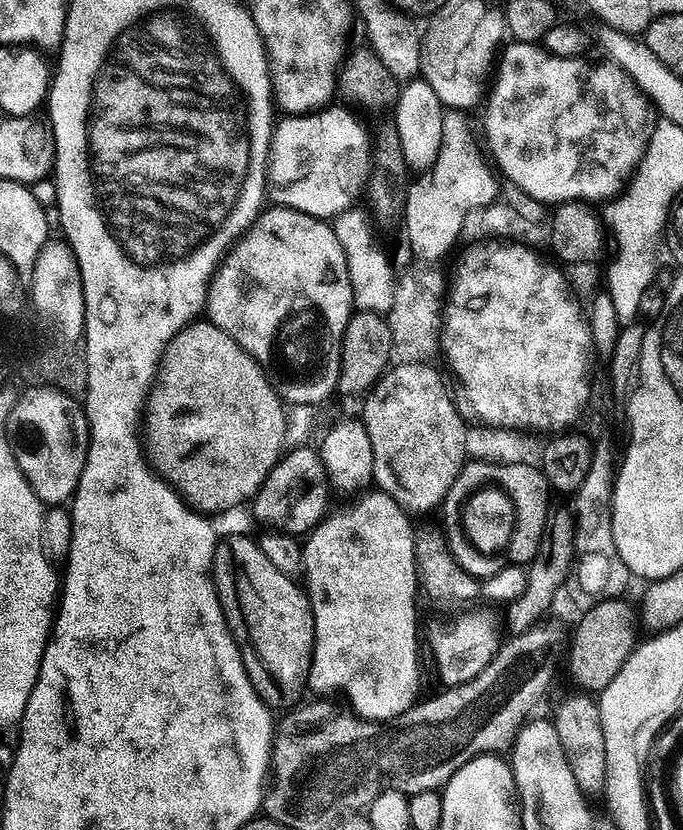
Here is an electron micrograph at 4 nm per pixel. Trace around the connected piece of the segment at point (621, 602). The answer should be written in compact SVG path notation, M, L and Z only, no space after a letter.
M607 599L585 611L576 624L576 633L572 636L572 649L568 652L568 672L577 684L577 689L588 694L599 694L618 674L624 661L632 653L638 626L638 612L626 602L627 599Z

